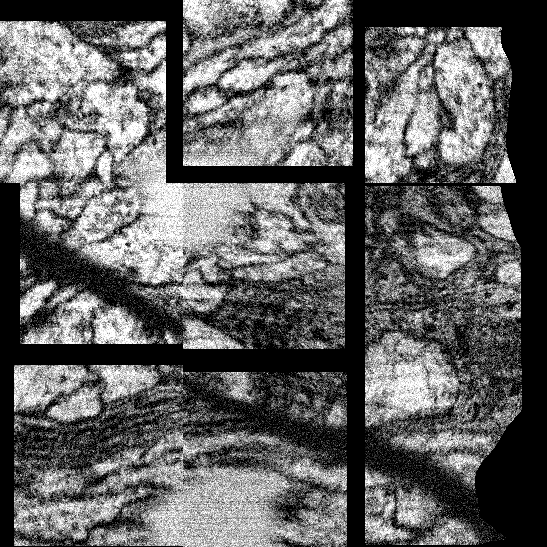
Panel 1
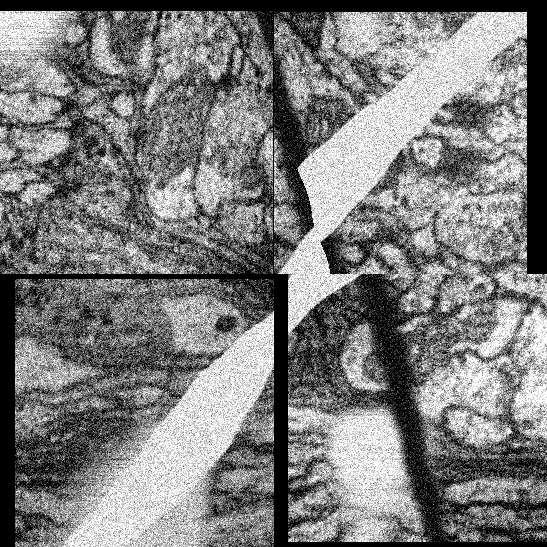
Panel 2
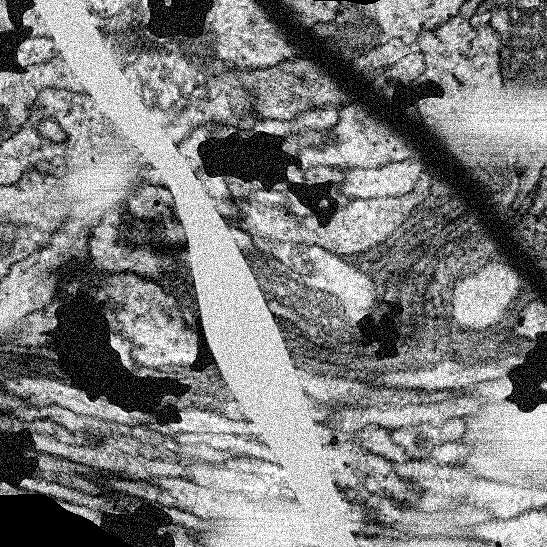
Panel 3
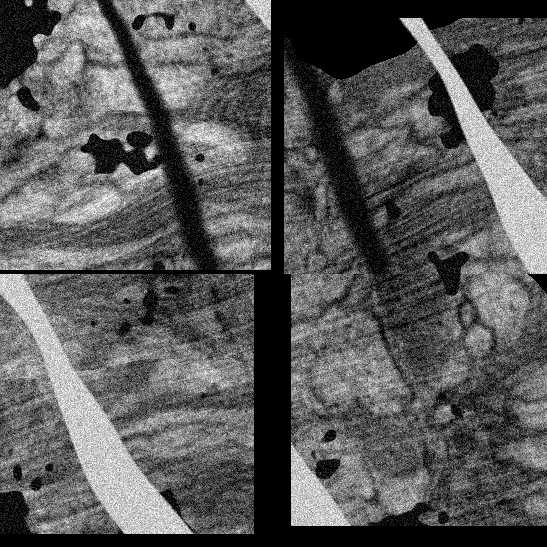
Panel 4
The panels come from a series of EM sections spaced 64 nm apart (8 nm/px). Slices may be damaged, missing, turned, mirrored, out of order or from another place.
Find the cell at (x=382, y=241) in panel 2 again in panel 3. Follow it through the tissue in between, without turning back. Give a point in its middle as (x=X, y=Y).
(x=190, y=156)

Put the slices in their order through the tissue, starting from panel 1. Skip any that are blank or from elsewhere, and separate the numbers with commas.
1, 4, 3, 2

